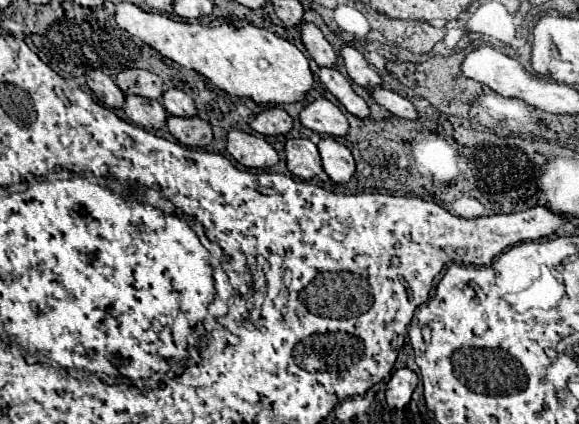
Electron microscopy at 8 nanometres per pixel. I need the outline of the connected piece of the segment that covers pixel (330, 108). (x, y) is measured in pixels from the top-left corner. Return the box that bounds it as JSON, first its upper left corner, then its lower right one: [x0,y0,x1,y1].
[301,97,349,137]

